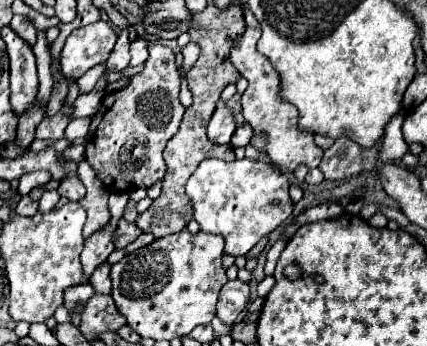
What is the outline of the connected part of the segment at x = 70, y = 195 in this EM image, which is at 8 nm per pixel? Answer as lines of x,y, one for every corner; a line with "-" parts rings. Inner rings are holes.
61,156
61,162
63,162
65,170
67,170
67,178
61,180
59,194
65,196
67,200
79,202
79,198
85,196
85,186
81,184
81,180
77,176
77,164
75,162
69,162
69,160
63,160
63,156

